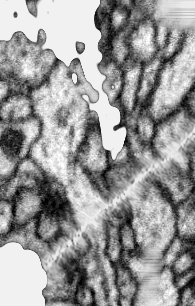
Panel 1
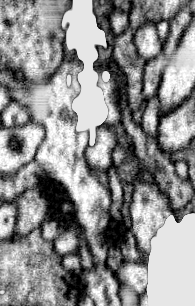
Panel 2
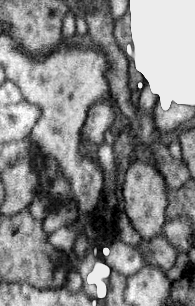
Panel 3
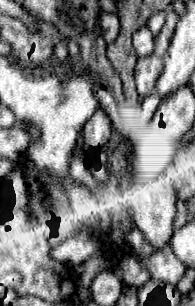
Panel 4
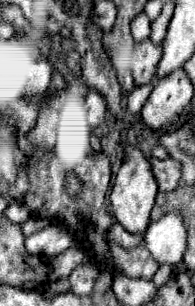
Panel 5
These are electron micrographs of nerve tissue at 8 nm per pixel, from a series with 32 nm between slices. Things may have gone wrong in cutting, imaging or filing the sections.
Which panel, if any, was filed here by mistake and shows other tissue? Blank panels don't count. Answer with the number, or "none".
none

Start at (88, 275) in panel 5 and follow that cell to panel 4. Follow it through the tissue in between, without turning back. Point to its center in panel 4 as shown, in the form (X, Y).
(106, 289)

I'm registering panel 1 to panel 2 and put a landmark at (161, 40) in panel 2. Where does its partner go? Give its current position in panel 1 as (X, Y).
(158, 42)

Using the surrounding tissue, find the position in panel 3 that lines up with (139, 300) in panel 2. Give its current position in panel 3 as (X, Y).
(128, 280)

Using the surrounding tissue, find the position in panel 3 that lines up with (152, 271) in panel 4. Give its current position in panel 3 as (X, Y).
(142, 259)

